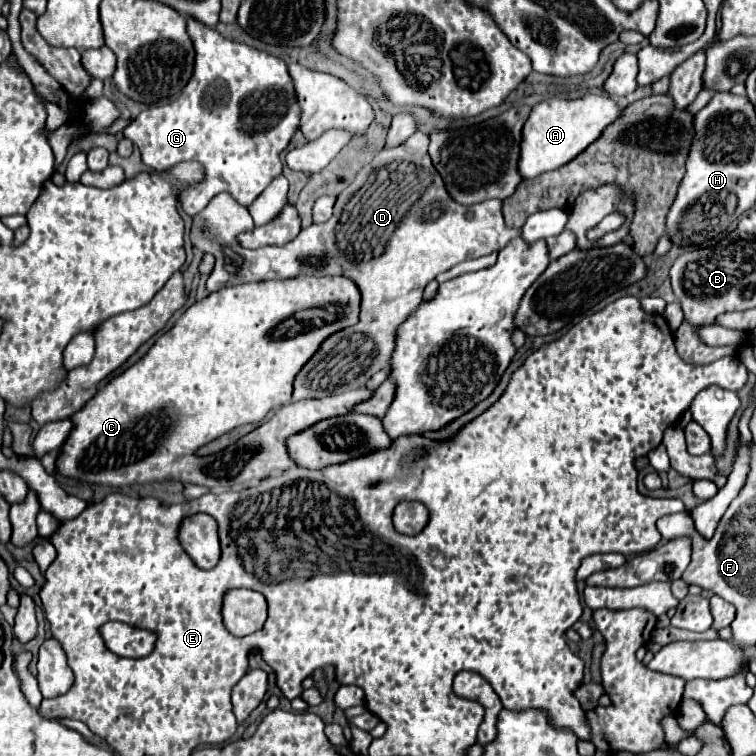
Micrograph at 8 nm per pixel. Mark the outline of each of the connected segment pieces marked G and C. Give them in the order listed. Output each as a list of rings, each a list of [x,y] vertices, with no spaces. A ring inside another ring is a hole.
[[[186,15],[186,23],[196,49],[196,69],[192,81],[182,91],[180,99],[142,111],[134,123],[124,129],[124,137],[139,147],[142,161],[154,171],[170,169],[180,161],[200,161],[206,167],[204,181],[180,195],[182,209],[194,217],[210,203],[214,195],[222,191],[228,191],[236,201],[240,201],[240,205],[248,207],[268,187],[268,183],[282,173],[280,153],[298,131],[300,105],[296,101],[288,65],[280,57],[244,43],[234,43],[194,17]]]
[[[292,277],[292,279],[276,279],[276,281],[258,281],[258,283],[244,283],[244,285],[236,285],[236,287],[226,287],[226,289],[220,289],[220,291],[216,291],[216,293],[210,293],[206,299],[202,299],[202,301],[196,301],[178,321],[176,321],[176,325],[172,327],[172,331],[168,331],[168,333],[164,333],[156,343],[154,343],[154,347],[136,363],[136,365],[132,365],[130,369],[126,369],[122,375],[118,375],[118,377],[114,377],[102,391],[98,391],[98,395],[96,397],[92,397],[92,401],[88,401],[88,405],[84,405],[84,409],[82,411],[78,411],[74,417],[72,417],[72,431],[70,431],[70,437],[66,439],[66,443],[62,445],[62,449],[60,449],[60,455],[58,455],[58,461],[56,461],[56,465],[58,465],[58,473],[60,475],[66,475],[66,477],[76,477],[76,479],[82,479],[82,481],[88,481],[88,483],[100,483],[100,485],[112,485],[112,487],[122,487],[122,485],[134,485],[134,483],[152,483],[152,481],[164,481],[166,477],[178,477],[178,481],[182,481],[182,483],[198,483],[198,485],[206,485],[206,487],[210,487],[210,489],[214,489],[214,487],[220,487],[220,485],[224,485],[224,487],[232,487],[232,485],[250,485],[250,483],[256,483],[256,481],[262,481],[262,479],[266,479],[266,477],[270,477],[274,471],[286,471],[286,469],[290,469],[292,465],[294,465],[294,461],[288,457],[288,449],[286,449],[286,445],[284,445],[284,441],[288,441],[288,437],[292,437],[292,433],[300,433],[300,429],[308,429],[308,427],[312,427],[312,425],[316,425],[316,421],[324,421],[324,419],[328,419],[328,417],[336,417],[336,415],[346,415],[346,413],[350,413],[354,407],[356,407],[356,403],[362,403],[362,401],[368,401],[368,397],[372,397],[372,389],[356,389],[356,391],[348,391],[348,393],[342,393],[342,395],[330,395],[330,397],[322,397],[322,399],[302,399],[302,401],[296,401],[296,403],[288,403],[290,401],[290,397],[292,397],[292,381],[296,379],[296,373],[302,369],[302,365],[306,365],[306,361],[312,357],[312,353],[316,353],[316,347],[320,347],[320,341],[324,341],[324,337],[328,337],[330,333],[338,333],[338,329],[344,329],[344,327],[350,327],[350,325],[356,325],[356,321],[358,321],[358,315],[360,315],[360,289],[356,287],[356,283],[352,281],[352,279],[346,279],[346,277]],[[274,407],[280,407],[276,413],[274,413],[274,417],[270,419],[270,421],[266,421],[266,423],[262,423],[260,427],[256,427],[252,433],[248,433],[248,435],[244,435],[242,439],[238,439],[236,443],[232,443],[228,449],[224,449],[224,451],[220,451],[220,453],[214,453],[214,455],[208,455],[208,457],[196,457],[194,453],[196,453],[196,449],[198,447],[202,447],[202,445],[206,445],[208,441],[214,441],[214,439],[218,439],[220,435],[224,435],[224,433],[228,433],[228,431],[232,431],[234,427],[238,427],[238,425],[244,425],[244,423],[258,423],[258,421],[262,421],[264,417],[266,417],[266,413],[270,411],[270,409],[274,409]]]

